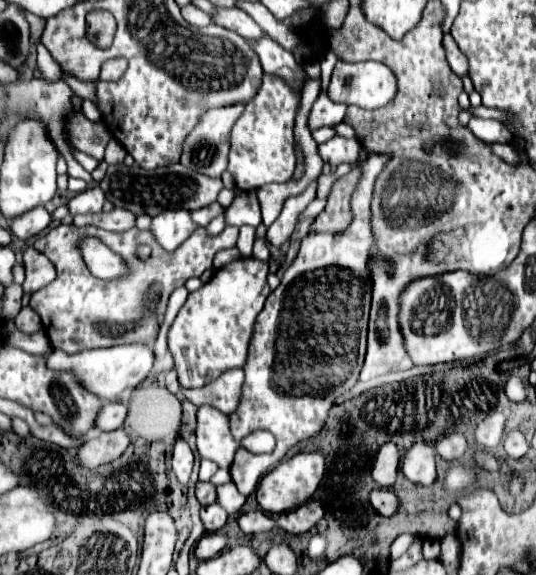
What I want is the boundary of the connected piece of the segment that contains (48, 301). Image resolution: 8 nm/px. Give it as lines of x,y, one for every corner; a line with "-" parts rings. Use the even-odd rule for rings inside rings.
59,225
51,229
43,239
35,241
35,249
45,253
51,263
55,263
57,279
31,295
31,307
37,309
43,321
43,329
49,333
51,347
61,349
69,355
81,353
85,349
113,347
133,341
145,341
147,345
153,345
169,295
189,277
201,277
203,271
211,269
215,253
227,247
235,247
237,235
237,227
225,227
215,237
209,235
205,227
199,227
173,253
165,253
163,249
157,249
157,245
153,245
151,233
139,231
135,227
125,233
109,233
97,227
79,229
75,225
-
87,237
97,237
111,251
125,257
125,261
133,265
133,277
117,283
97,281
97,277
89,273
79,249
79,243
-
145,237
151,243
153,253
149,259
141,261
137,257
137,247
145,243

